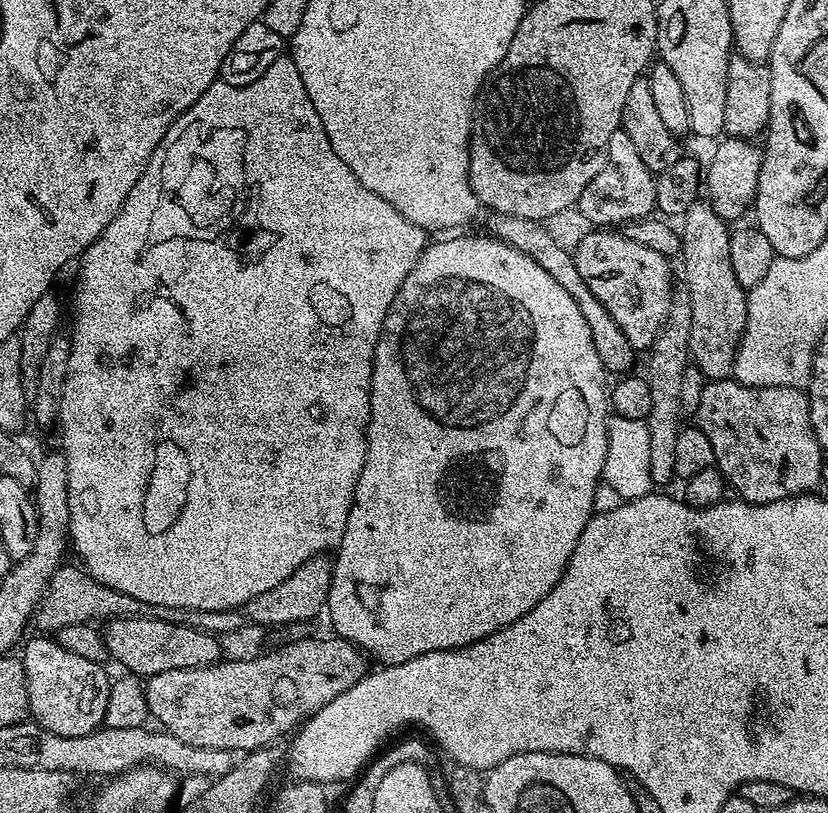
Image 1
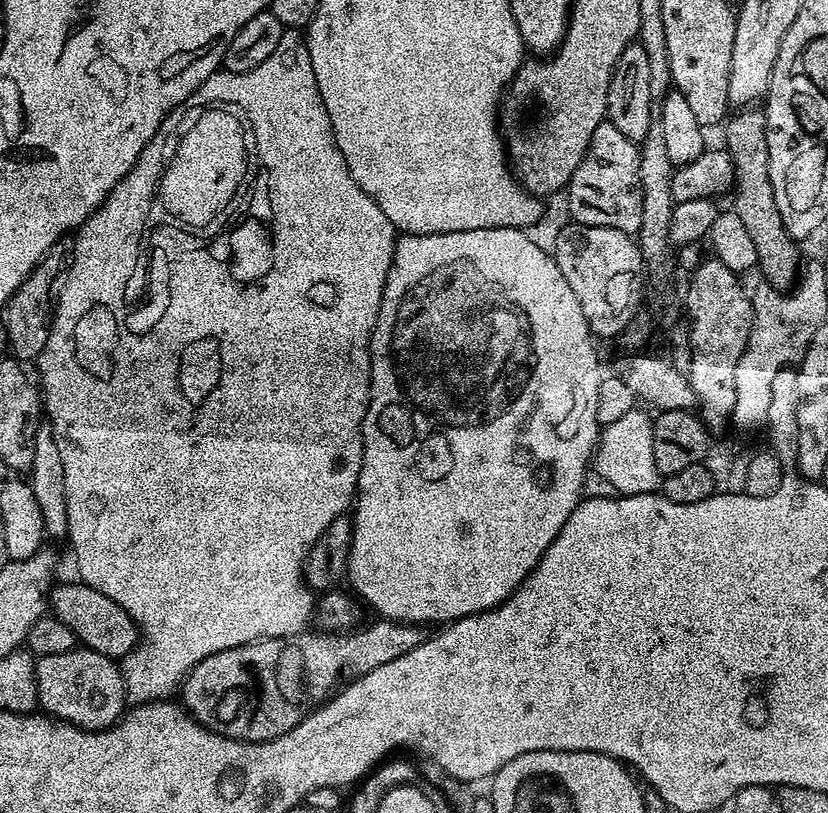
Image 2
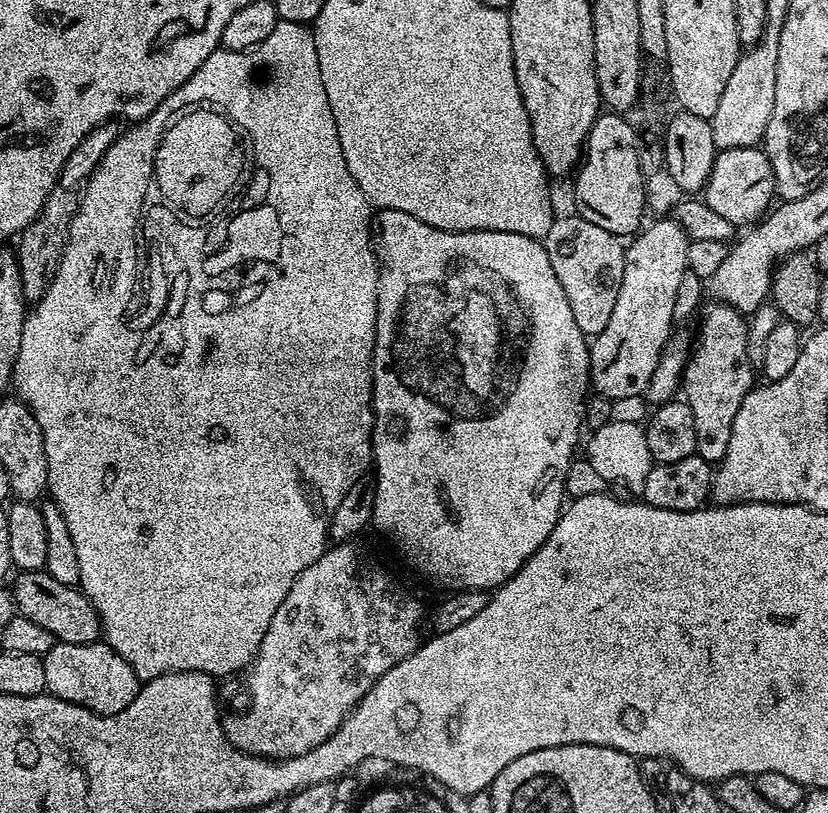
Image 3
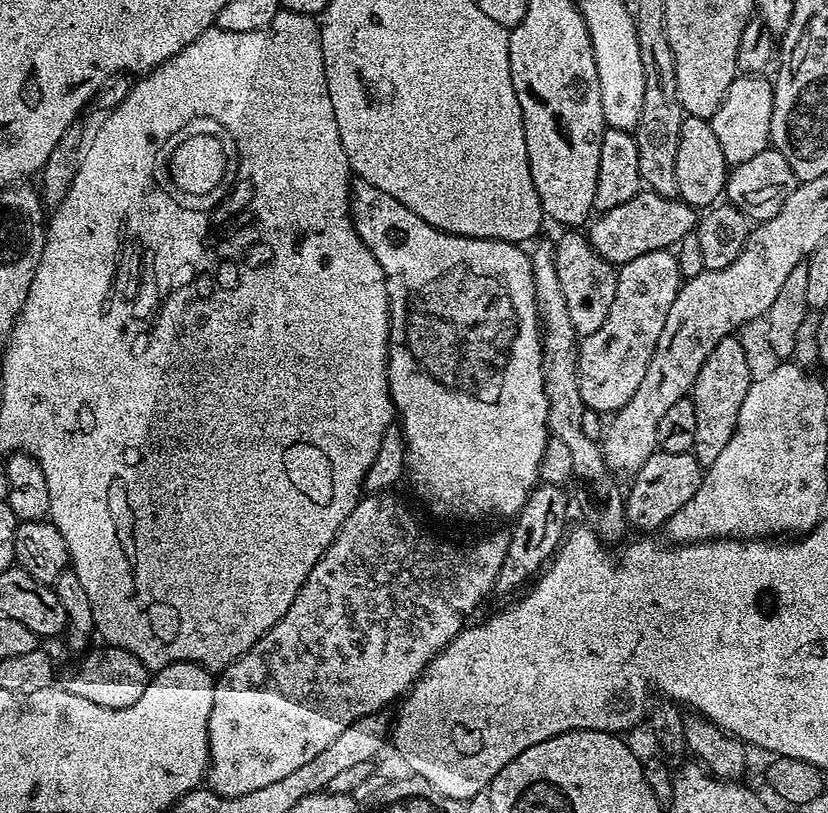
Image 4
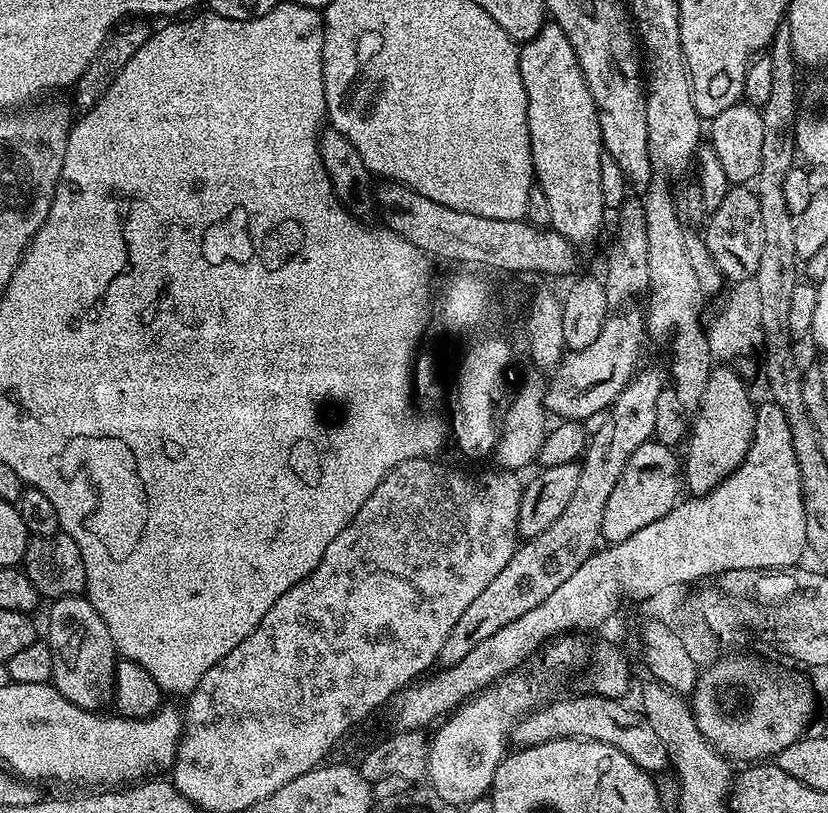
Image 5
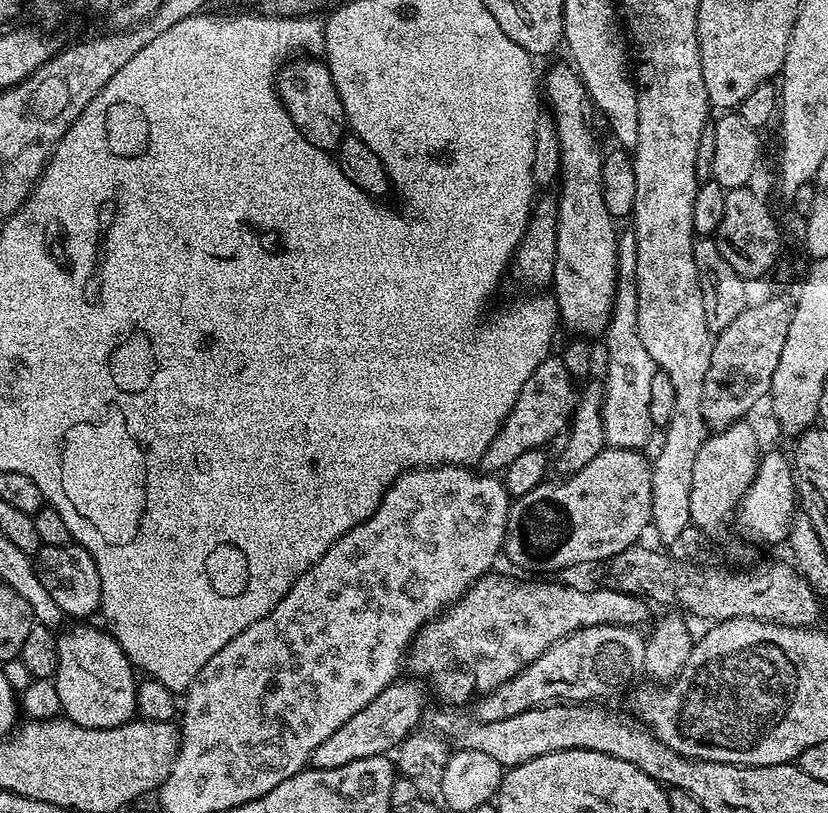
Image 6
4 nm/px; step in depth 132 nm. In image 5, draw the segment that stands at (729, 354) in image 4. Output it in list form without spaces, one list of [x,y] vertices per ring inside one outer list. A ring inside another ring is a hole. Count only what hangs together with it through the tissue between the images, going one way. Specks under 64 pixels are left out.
[[[713,367],[700,404],[690,420],[690,431],[686,436],[688,453],[683,453],[682,456],[682,480],[692,496],[702,496],[714,486],[721,484],[744,461],[744,455],[750,450],[750,442],[754,438],[756,410],[757,405],[752,404],[752,396],[744,389],[744,382],[739,374],[732,368]]]

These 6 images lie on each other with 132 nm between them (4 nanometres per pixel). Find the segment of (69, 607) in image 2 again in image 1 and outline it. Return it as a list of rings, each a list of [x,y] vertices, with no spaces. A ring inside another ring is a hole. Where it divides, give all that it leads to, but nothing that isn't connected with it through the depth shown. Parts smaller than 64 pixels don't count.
[[[118,616],[103,625],[104,641],[108,655],[121,664],[125,673],[147,678],[166,670],[186,670],[198,666],[210,666],[221,659],[221,641],[211,632],[199,632],[196,628],[174,622],[162,622],[145,616]]]

